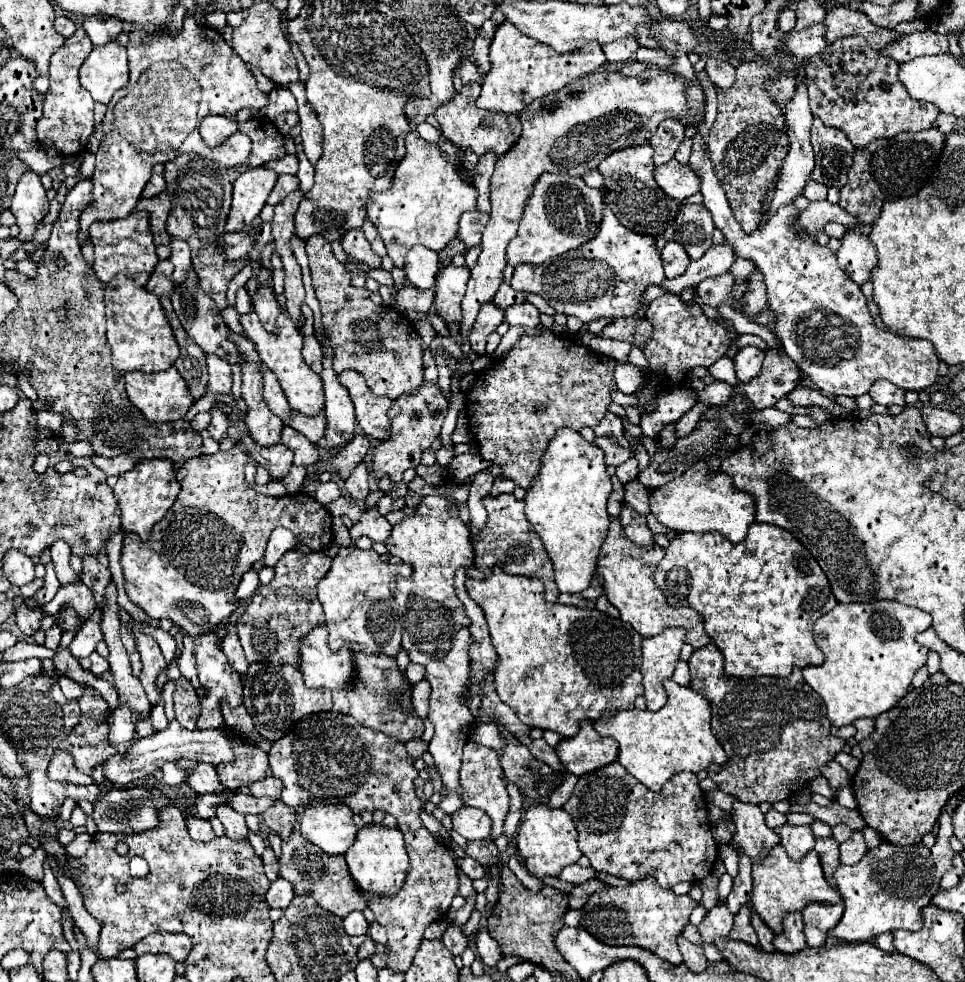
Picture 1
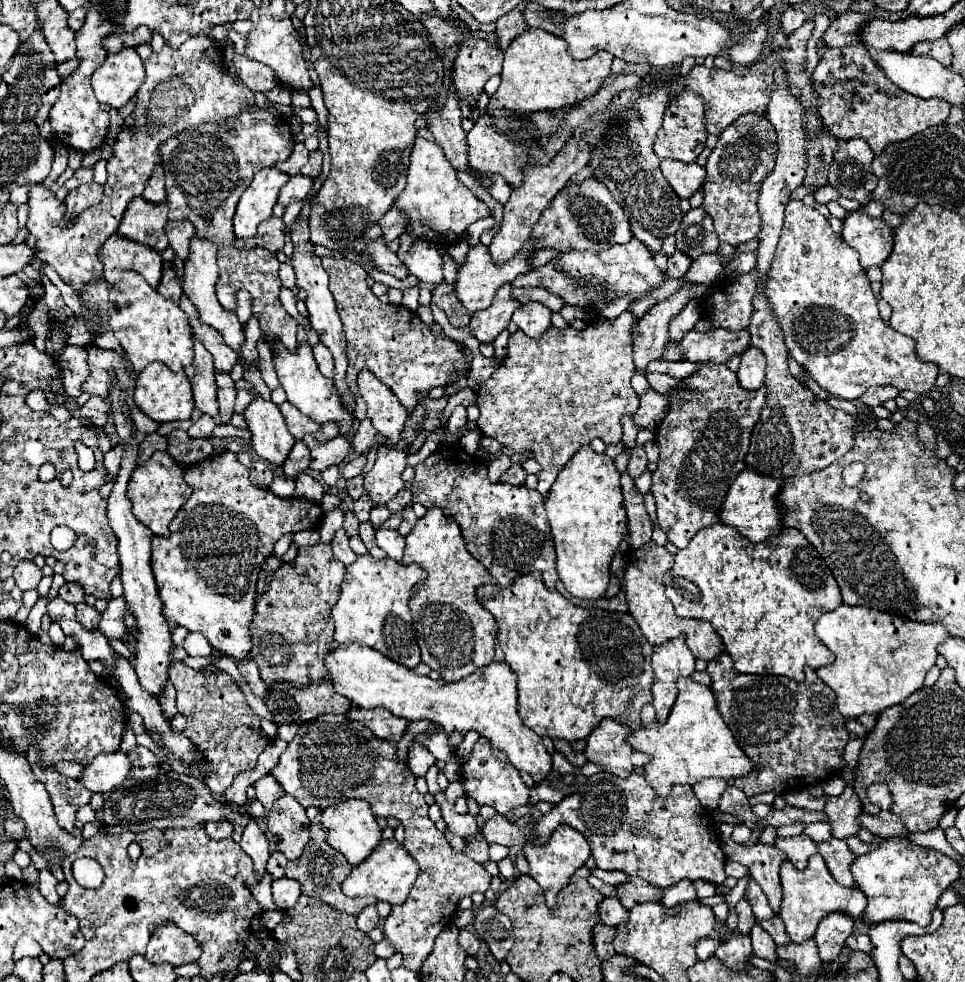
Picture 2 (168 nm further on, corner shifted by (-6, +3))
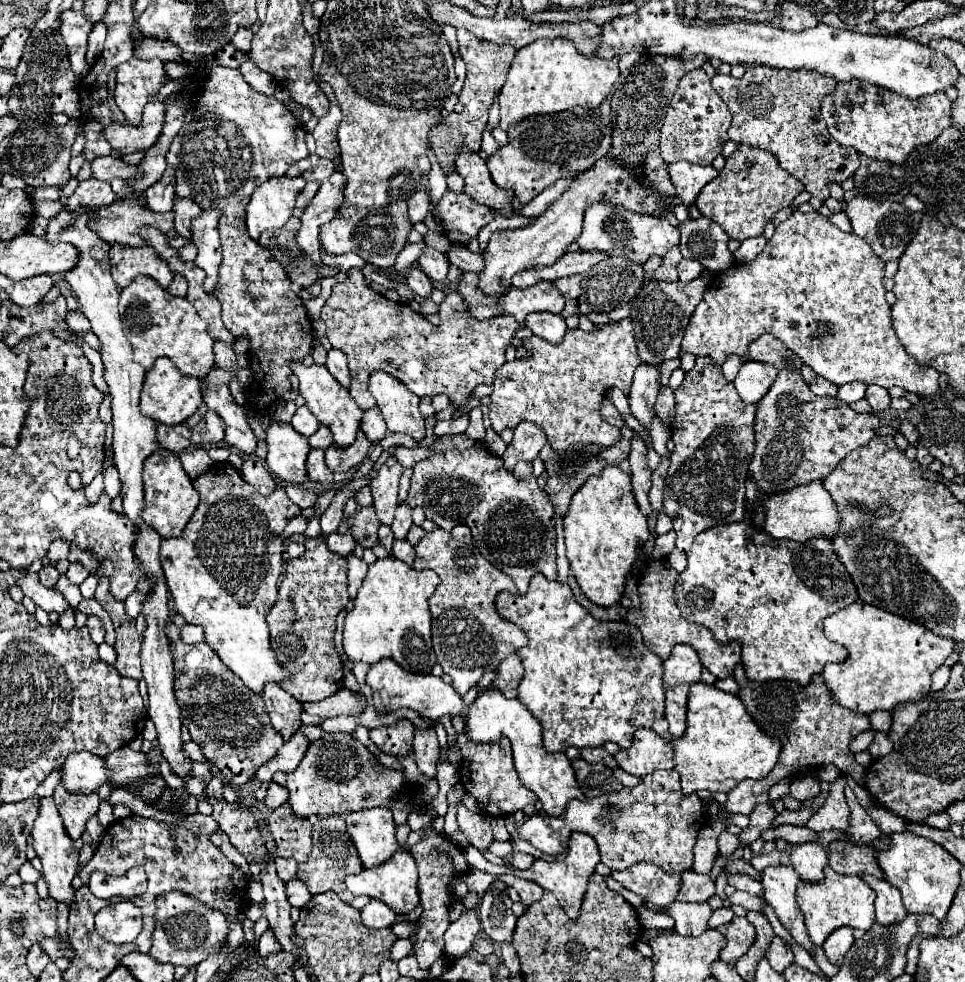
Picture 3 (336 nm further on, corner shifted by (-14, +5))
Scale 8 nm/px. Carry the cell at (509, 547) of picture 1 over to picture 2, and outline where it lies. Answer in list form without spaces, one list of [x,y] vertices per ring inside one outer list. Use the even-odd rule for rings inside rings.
[[[440,443],[428,459],[414,467],[414,471],[416,477],[412,481],[412,501],[424,505],[426,509],[438,507],[446,513],[446,517],[458,521],[462,537],[466,541],[466,549],[490,571],[490,575],[498,581],[500,587],[508,587],[520,575],[540,571],[544,585],[548,589],[554,589],[558,581],[556,551],[544,511],[544,497],[536,489],[528,489],[526,485],[514,487],[510,483],[490,483],[484,461],[466,453],[460,445],[450,443]]]

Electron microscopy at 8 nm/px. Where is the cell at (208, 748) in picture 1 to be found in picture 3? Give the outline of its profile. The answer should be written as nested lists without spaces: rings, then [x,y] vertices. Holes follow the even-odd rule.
[[[88,751],[68,755],[62,769],[64,769],[64,775],[62,775],[64,787],[68,787],[68,791],[74,791],[74,793],[88,795],[98,791],[98,787],[110,783],[108,781],[110,769],[106,767],[106,759]]]

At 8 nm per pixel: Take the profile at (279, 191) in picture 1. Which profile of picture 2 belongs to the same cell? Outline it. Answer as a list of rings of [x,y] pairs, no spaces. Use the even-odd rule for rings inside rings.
[[[296,175],[296,177],[290,177],[290,181],[280,189],[280,197],[278,197],[278,203],[280,205],[290,205],[292,201],[302,201],[308,197],[310,189],[314,185],[314,179],[312,177],[304,177],[304,175]]]

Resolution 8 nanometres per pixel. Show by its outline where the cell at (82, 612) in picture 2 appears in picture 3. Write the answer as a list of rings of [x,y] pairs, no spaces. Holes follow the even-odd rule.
[[[88,615],[86,627],[88,627],[88,631],[90,631],[90,635],[92,635],[92,641],[94,641],[96,645],[104,643],[104,625],[102,625],[102,621],[100,621],[98,617]]]

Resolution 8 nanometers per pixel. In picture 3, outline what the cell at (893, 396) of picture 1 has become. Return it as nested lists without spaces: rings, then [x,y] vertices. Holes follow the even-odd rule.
[[[870,385],[868,389],[866,389],[866,397],[864,397],[868,403],[870,403],[870,407],[874,409],[874,411],[884,411],[884,409],[888,409],[890,407],[890,395],[888,395],[888,389],[884,389],[884,387],[880,387],[880,385]]]

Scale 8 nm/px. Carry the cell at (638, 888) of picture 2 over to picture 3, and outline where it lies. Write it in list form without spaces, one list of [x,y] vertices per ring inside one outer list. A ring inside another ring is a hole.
[[[684,871],[676,901],[708,901],[712,893],[714,893],[714,883],[710,877],[698,875],[694,871]]]

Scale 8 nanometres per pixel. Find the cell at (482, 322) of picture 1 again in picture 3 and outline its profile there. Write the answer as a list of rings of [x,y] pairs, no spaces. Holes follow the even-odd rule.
[[[546,281],[520,291],[506,291],[500,295],[498,307],[502,315],[512,315],[518,323],[524,323],[528,313],[552,311],[560,313],[564,309],[564,297]]]

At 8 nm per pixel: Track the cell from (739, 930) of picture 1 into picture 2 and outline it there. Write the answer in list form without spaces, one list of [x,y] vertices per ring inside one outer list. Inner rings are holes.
[[[756,925],[756,927],[752,929],[750,937],[752,937],[754,953],[756,953],[758,957],[768,959],[768,961],[772,961],[772,963],[778,961],[778,957],[776,957],[776,943],[772,941],[772,937],[770,937],[760,925]]]

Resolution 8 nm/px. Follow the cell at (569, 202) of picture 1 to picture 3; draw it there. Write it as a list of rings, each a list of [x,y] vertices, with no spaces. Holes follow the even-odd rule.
[[[596,201],[584,213],[582,233],[576,239],[576,243],[580,245],[582,251],[608,251],[612,255],[620,253],[638,265],[644,265],[650,255],[664,255],[672,245],[678,243],[678,239],[680,239],[678,229],[674,229],[666,219],[632,213],[608,201]]]

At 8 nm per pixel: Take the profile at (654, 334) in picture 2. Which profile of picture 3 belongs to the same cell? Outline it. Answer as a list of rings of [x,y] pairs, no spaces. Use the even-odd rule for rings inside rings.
[[[642,363],[634,373],[632,393],[628,395],[628,401],[632,415],[644,425],[644,429],[648,429],[652,421],[652,407],[660,387],[658,381],[660,381],[660,367],[656,365]]]

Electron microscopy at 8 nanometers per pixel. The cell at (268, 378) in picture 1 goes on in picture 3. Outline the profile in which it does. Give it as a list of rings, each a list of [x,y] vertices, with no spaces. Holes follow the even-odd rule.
[[[202,211],[192,221],[192,241],[198,249],[198,255],[194,263],[204,269],[204,291],[212,293],[218,287],[218,269],[222,263],[222,243],[220,243],[220,231],[218,231],[218,219],[220,211]]]

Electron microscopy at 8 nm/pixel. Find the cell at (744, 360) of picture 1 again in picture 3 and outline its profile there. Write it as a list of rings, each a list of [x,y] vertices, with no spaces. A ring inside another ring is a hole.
[[[746,361],[734,379],[734,387],[746,403],[758,403],[774,383],[776,375],[778,369],[770,363],[766,365],[758,361]]]

